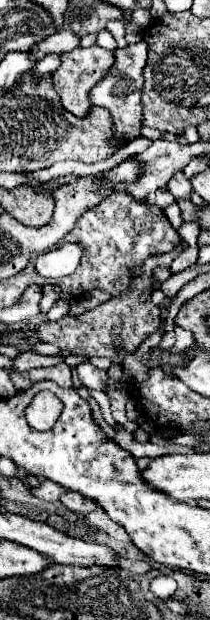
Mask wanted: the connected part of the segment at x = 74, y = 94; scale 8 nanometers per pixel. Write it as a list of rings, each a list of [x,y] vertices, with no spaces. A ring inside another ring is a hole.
[[[75,47],[69,53],[59,55],[61,57],[61,65],[53,71],[53,89],[59,93],[61,103],[65,105],[65,109],[69,109],[73,115],[77,117],[87,117],[89,115],[89,89],[93,85],[97,85],[97,81],[101,81],[101,77],[105,77],[105,73],[109,71],[109,65],[113,65],[113,53],[101,47]]]

